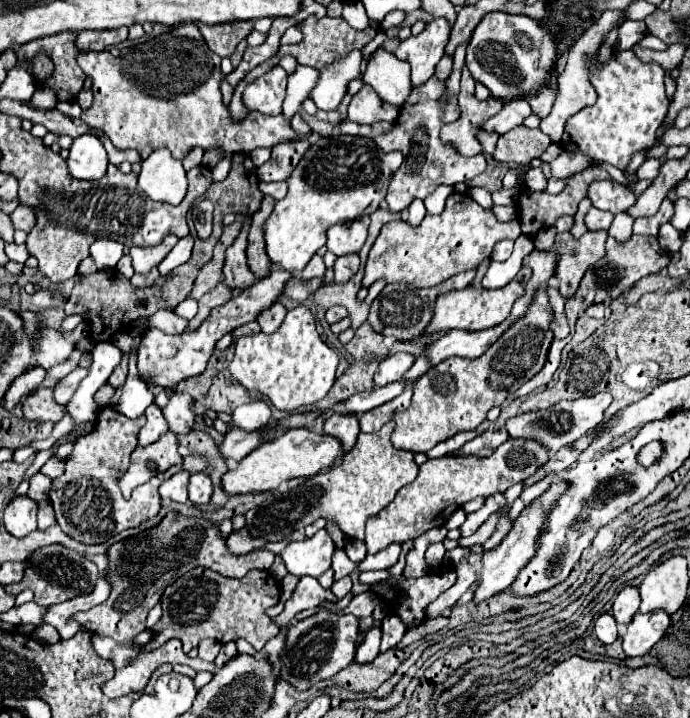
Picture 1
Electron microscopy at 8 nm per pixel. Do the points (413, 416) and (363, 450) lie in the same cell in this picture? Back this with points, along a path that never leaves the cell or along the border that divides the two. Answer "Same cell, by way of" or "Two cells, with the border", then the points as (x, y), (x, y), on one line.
Two cells, with the border (393, 419), (396, 422), (396, 427), (394, 427), (394, 432), (391, 436), (392, 445), (395, 448), (411, 451), (412, 453), (414, 453)

